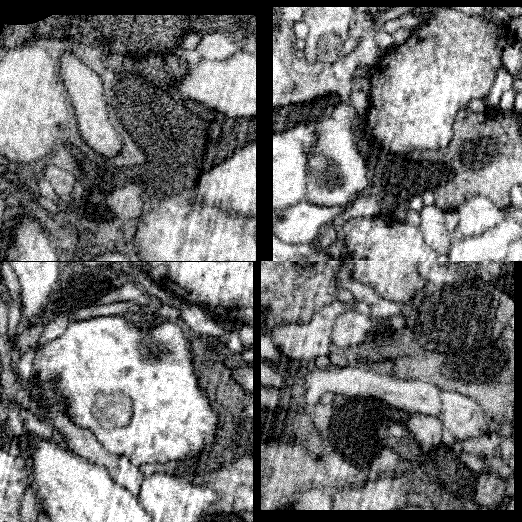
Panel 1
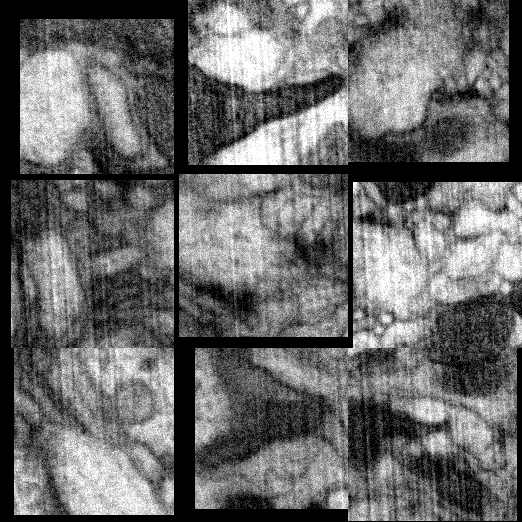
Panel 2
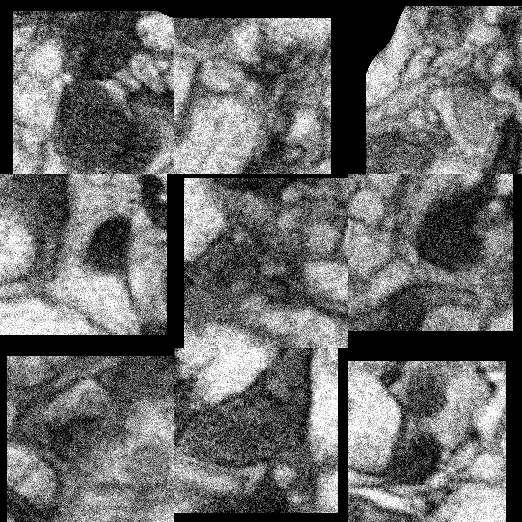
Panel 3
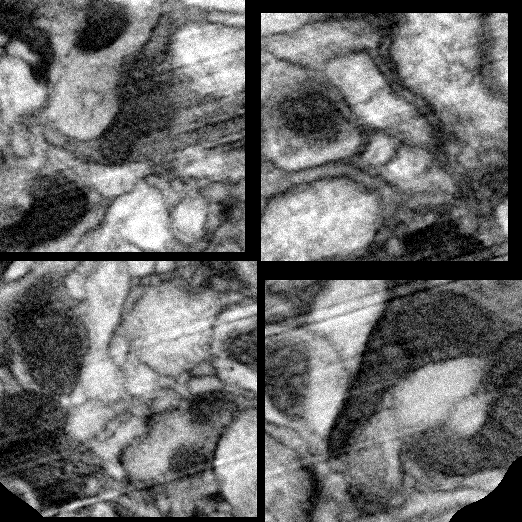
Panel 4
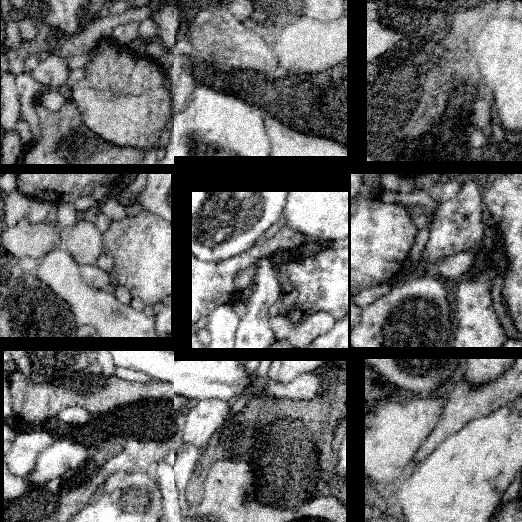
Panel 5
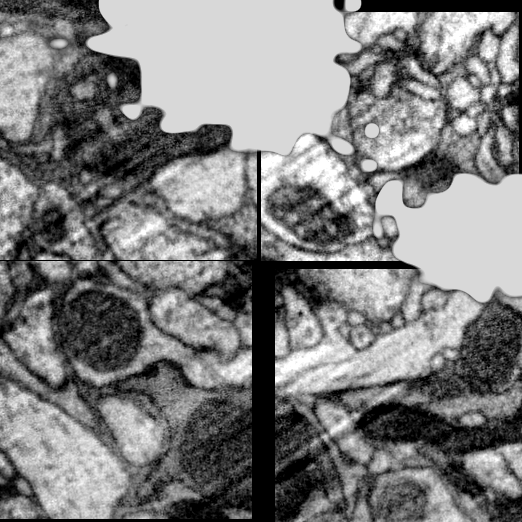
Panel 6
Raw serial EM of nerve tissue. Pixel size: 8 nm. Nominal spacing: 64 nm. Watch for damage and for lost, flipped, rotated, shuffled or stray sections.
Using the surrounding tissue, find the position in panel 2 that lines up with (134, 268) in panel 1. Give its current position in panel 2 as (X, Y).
(152, 273)

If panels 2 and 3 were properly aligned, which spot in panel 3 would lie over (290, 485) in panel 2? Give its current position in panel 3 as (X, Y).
(113, 189)

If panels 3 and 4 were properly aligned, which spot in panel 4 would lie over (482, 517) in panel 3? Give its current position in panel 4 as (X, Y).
(166, 337)

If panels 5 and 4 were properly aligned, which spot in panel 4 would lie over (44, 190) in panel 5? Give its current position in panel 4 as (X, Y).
(139, 443)

